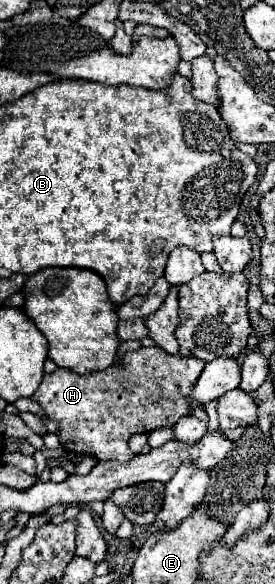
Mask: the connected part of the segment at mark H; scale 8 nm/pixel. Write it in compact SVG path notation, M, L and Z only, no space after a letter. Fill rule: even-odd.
M142 347L128 351L122 359L124 367L110 365L106 371L74 375L68 369L46 373L38 391L32 395L50 419L60 423L60 443L64 449L96 457L98 461L126 463L134 457L128 439L138 433L172 427L180 417L192 415L202 403L190 397L204 361L196 357L168 355L158 347Z

